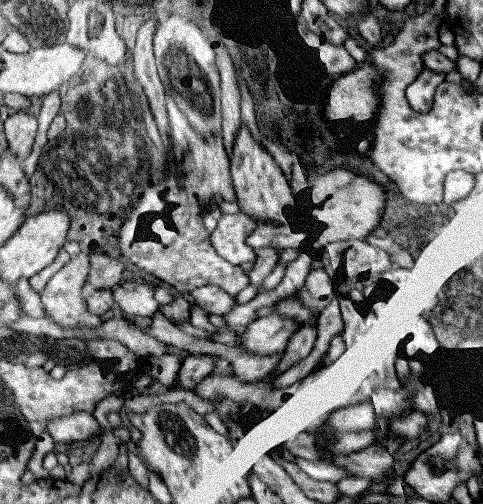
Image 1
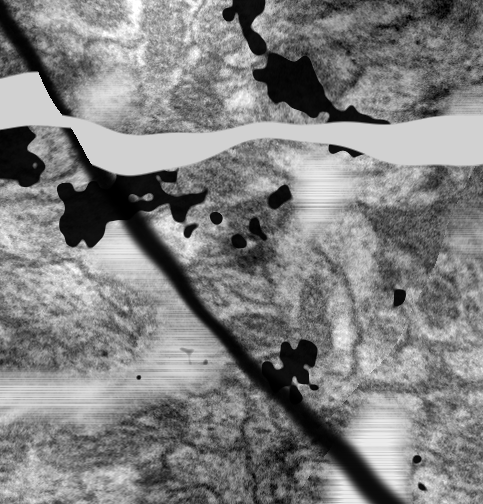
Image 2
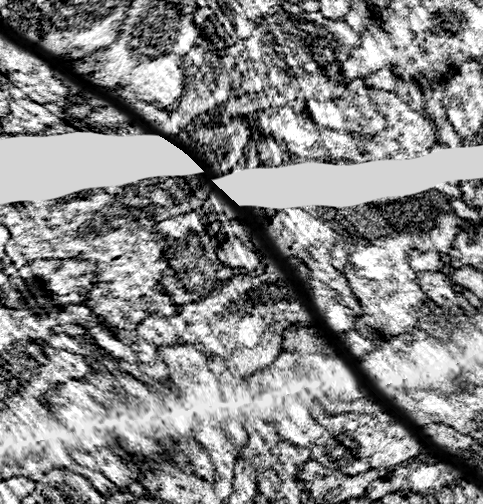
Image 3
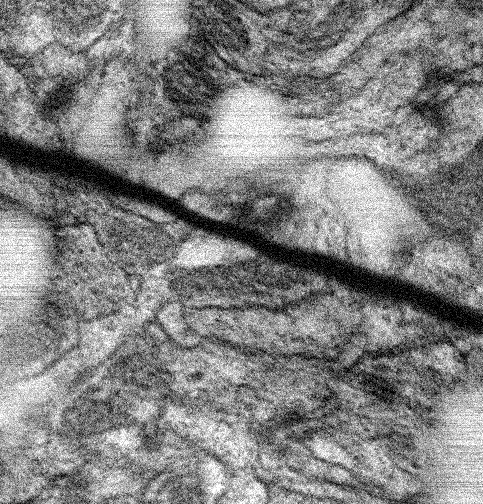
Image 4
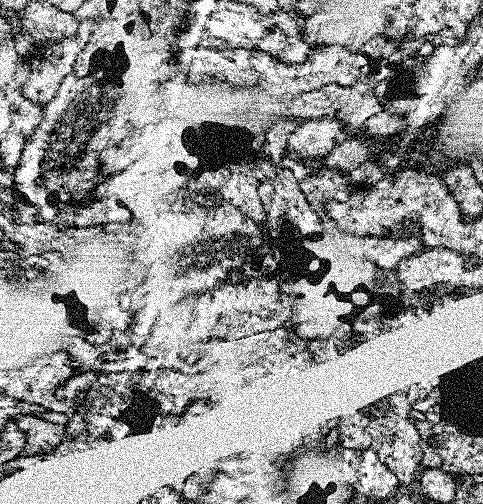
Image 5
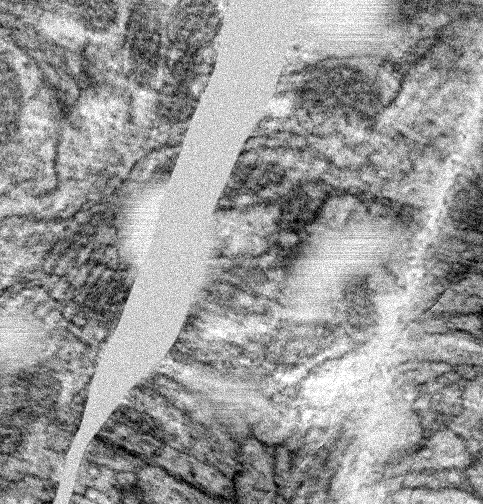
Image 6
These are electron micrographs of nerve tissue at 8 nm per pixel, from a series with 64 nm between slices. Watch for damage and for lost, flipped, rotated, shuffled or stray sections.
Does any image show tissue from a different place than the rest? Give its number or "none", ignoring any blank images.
1

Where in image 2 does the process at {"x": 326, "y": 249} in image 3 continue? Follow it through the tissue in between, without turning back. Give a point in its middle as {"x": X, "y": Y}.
{"x": 310, "y": 289}

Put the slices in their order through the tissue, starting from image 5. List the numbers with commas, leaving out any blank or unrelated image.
5, 4, 2, 6, 3

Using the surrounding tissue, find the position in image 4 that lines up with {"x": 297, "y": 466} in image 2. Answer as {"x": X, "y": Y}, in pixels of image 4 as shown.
{"x": 308, "y": 436}

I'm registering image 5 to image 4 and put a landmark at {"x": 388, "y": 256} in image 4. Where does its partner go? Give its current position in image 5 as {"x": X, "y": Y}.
{"x": 346, "y": 193}

